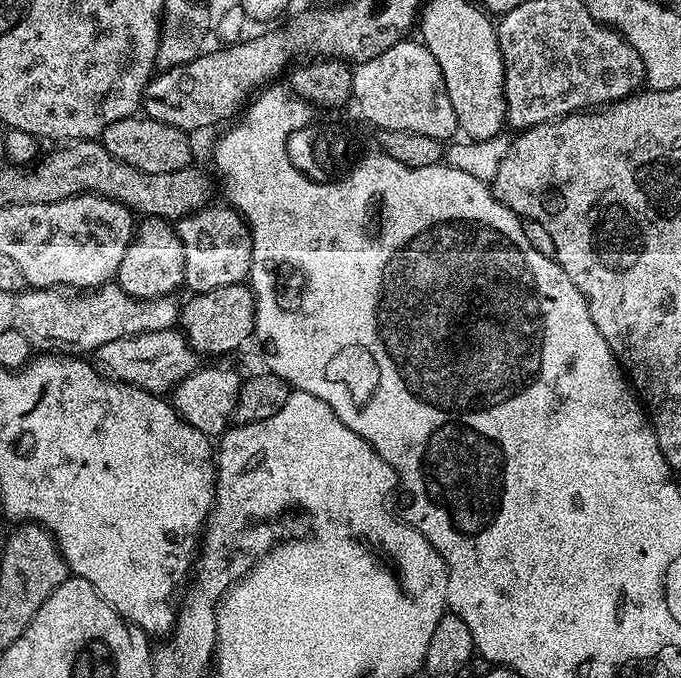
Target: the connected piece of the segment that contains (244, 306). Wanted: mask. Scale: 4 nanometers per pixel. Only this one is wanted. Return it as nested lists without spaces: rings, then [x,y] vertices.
[[[247,283],[222,286],[218,290],[209,292],[198,292],[191,299],[188,305],[186,303],[183,305],[179,323],[182,325],[184,335],[188,337],[188,345],[198,354],[204,355],[205,352],[208,356],[224,356],[227,352],[242,347],[248,339],[250,341],[253,339],[256,330],[256,310],[252,290]]]

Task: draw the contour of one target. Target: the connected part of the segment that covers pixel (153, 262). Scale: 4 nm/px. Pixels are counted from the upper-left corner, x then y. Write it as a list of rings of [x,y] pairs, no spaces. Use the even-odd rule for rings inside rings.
[[[158,216],[141,219],[136,225],[136,234],[122,258],[114,277],[115,283],[126,294],[139,300],[153,300],[159,296],[173,295],[184,283],[186,254],[182,254],[182,242],[175,227]]]

